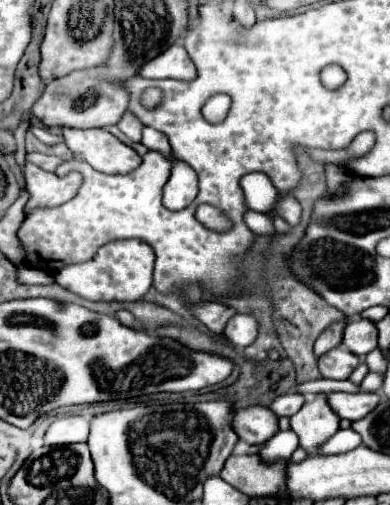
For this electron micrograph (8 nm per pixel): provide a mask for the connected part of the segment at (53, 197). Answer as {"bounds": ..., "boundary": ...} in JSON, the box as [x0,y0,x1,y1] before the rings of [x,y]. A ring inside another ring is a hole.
{"bounds":[24,163,82,211],"boundary":[[[32,163],[24,165],[24,177],[26,177],[26,189],[30,193],[26,211],[34,207],[58,207],[70,201],[82,185],[82,175],[76,171],[68,173],[66,177],[58,177],[54,173],[42,171]]]}

